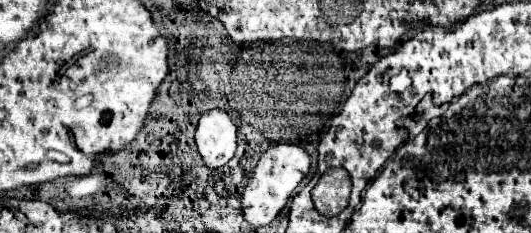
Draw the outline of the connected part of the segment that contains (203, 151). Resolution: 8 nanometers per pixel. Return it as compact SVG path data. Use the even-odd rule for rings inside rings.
M222 109L204 113L194 133L198 155L208 169L224 167L236 151L236 125Z

